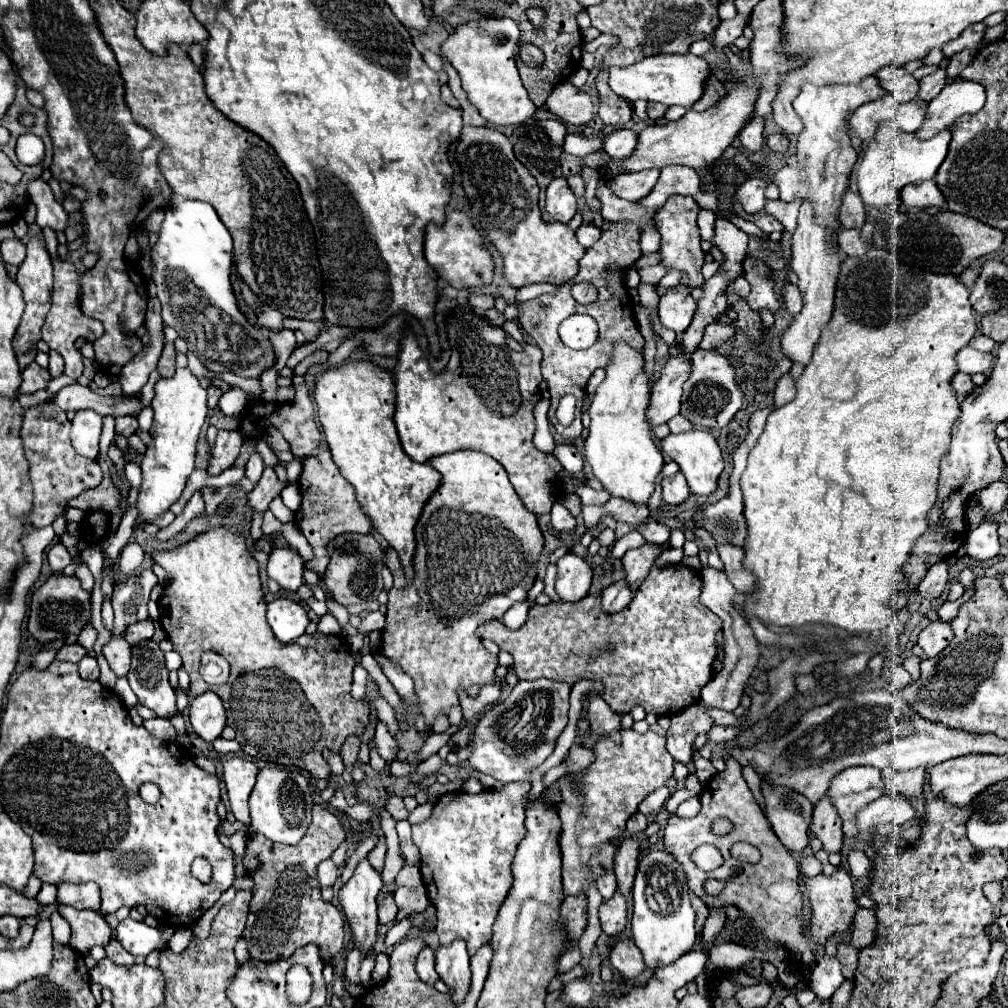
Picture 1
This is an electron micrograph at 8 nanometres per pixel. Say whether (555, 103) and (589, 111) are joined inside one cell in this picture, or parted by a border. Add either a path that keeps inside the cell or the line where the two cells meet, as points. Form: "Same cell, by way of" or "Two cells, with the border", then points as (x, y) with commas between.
Same cell, by way of (572, 110)

